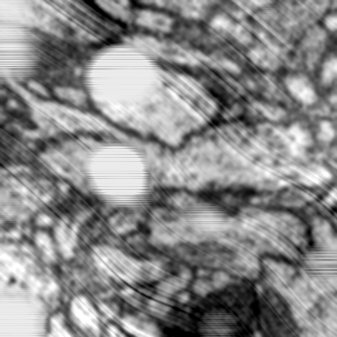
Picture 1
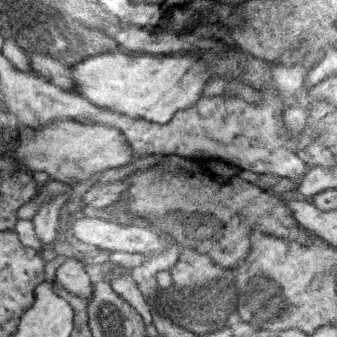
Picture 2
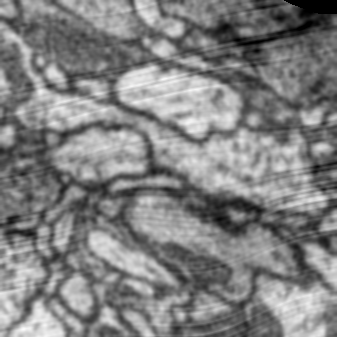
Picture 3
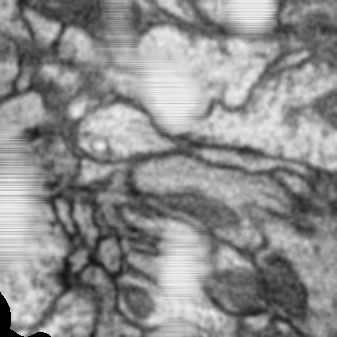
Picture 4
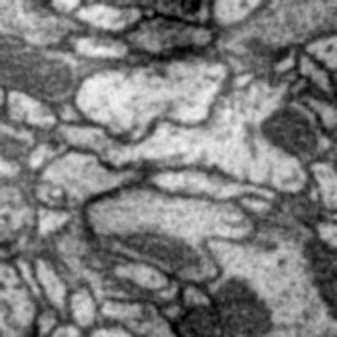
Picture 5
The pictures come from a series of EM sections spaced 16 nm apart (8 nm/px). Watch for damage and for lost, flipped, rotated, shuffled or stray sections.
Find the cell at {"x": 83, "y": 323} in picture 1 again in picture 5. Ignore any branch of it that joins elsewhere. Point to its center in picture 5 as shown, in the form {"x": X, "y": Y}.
{"x": 83, "y": 307}

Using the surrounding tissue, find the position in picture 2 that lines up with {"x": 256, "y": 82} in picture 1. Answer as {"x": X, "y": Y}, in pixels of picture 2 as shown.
{"x": 241, "y": 63}

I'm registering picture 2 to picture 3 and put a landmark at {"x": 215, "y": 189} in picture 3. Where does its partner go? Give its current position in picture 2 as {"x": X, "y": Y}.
{"x": 192, "y": 150}

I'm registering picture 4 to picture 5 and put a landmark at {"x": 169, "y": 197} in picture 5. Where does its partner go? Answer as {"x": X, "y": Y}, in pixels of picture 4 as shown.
{"x": 210, "y": 166}

